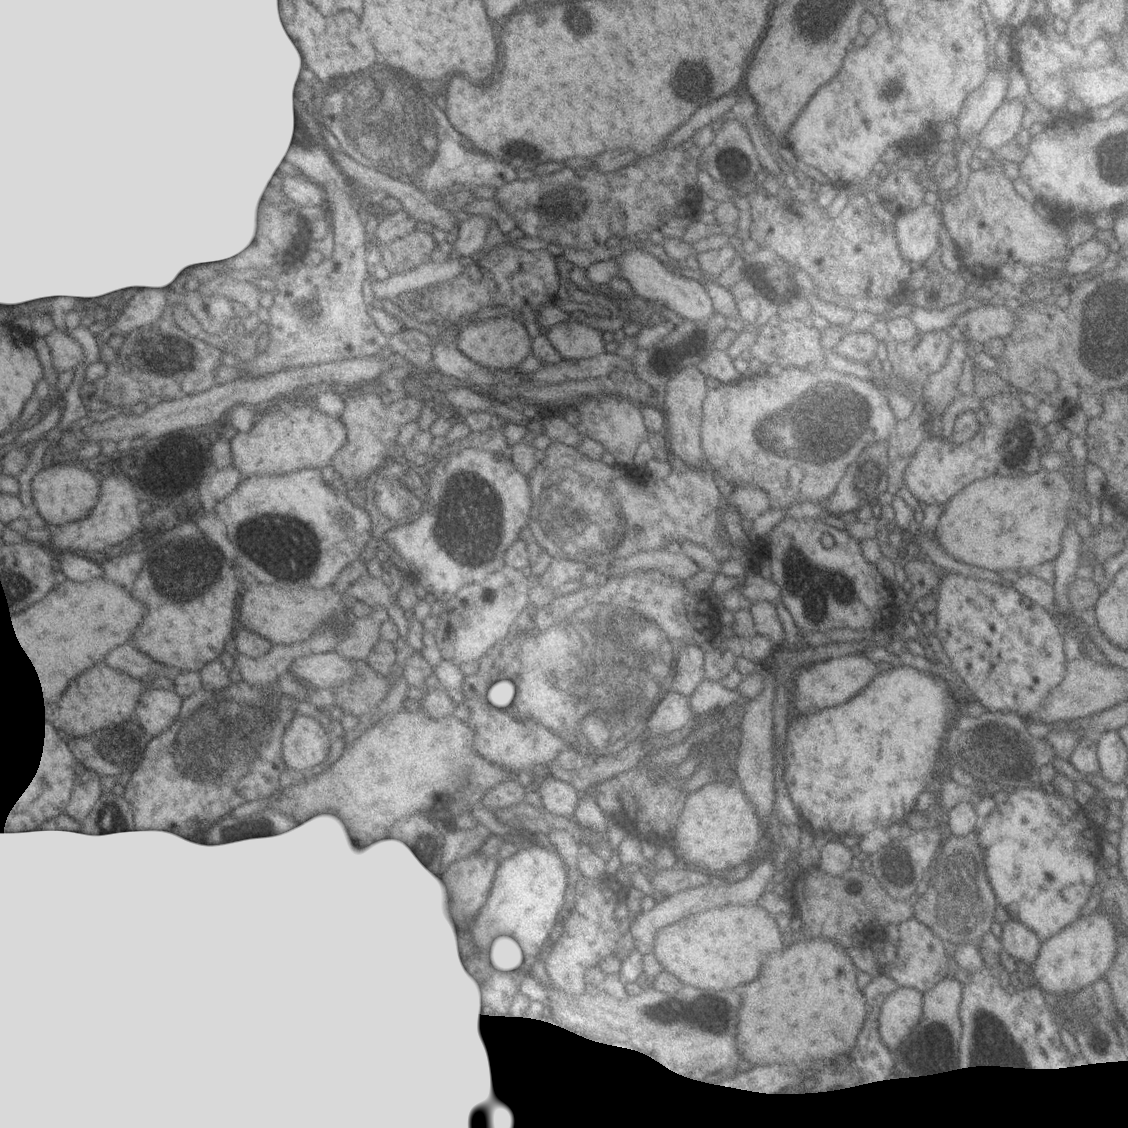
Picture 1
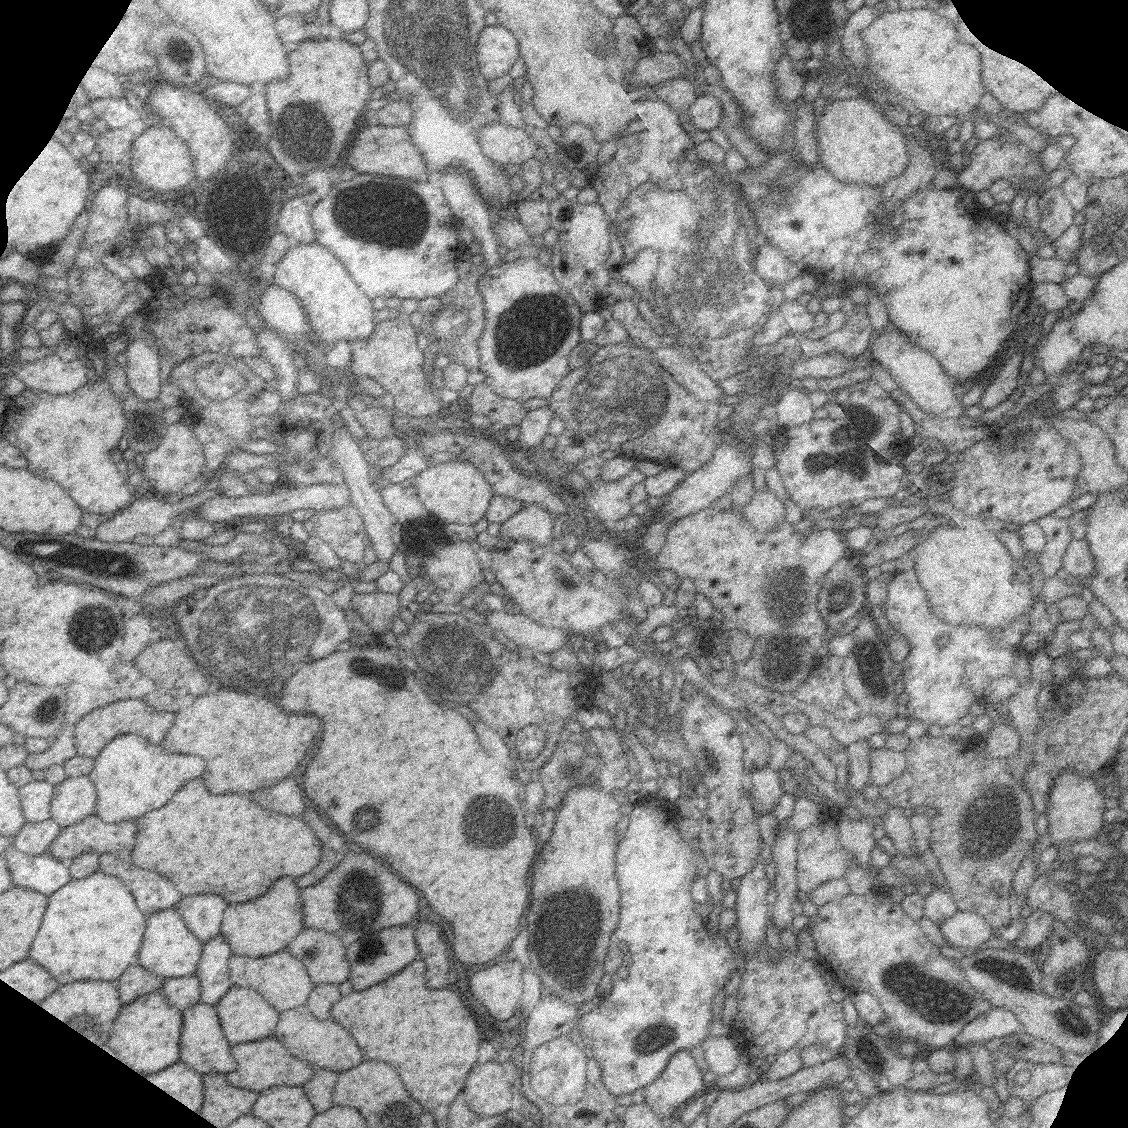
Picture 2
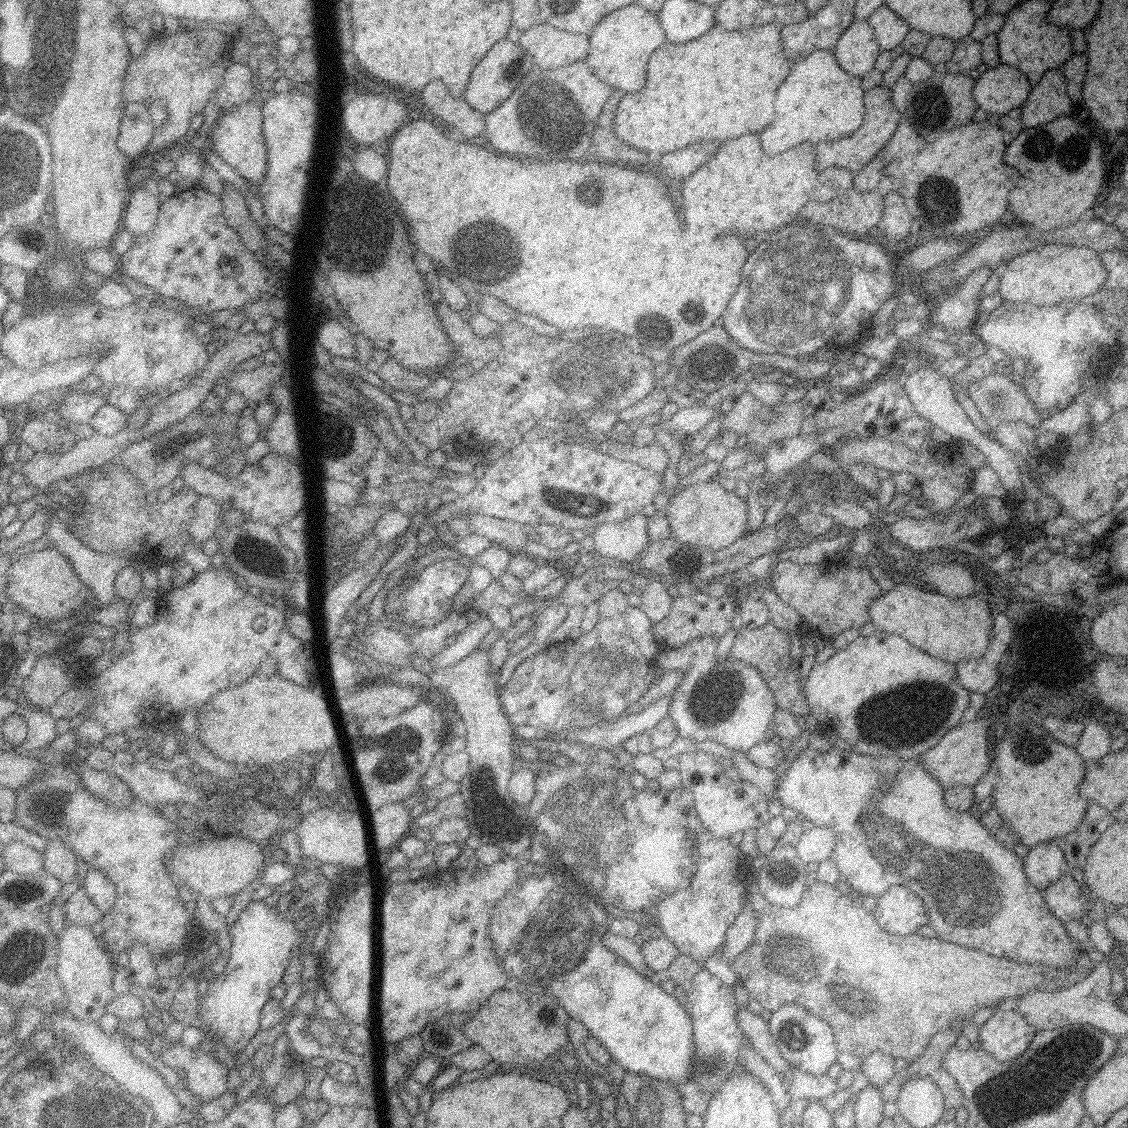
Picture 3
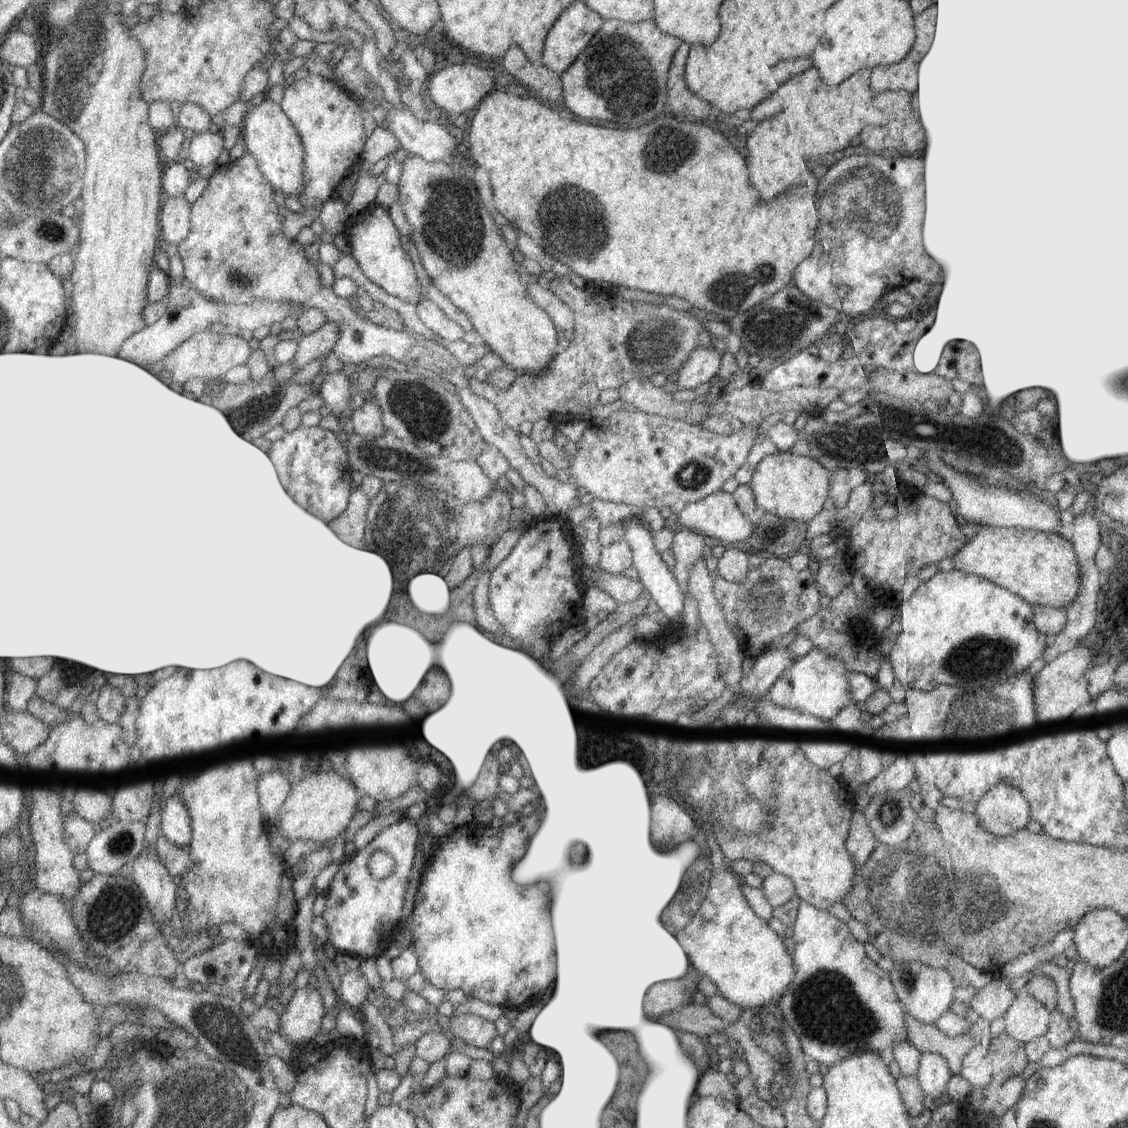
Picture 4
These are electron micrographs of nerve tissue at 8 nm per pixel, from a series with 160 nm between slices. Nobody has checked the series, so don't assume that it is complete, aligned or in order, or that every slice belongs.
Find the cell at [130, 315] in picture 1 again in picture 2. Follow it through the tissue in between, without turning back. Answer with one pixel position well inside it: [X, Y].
[143, 369]

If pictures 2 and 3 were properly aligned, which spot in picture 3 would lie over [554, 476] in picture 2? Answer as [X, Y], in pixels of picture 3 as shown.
[623, 579]

